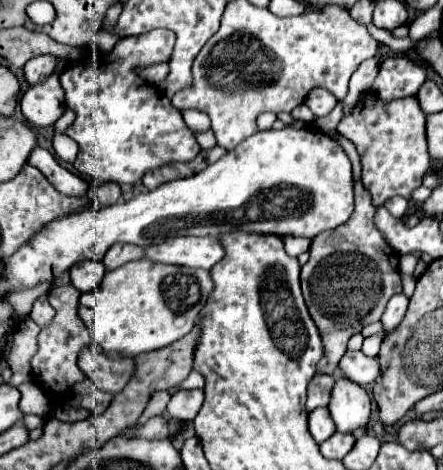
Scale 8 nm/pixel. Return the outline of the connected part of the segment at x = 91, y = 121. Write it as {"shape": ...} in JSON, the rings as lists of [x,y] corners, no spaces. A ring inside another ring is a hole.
{"shape":[[[153,29],[141,35],[123,37],[111,53],[105,55],[101,69],[65,69],[59,81],[65,89],[65,99],[71,109],[75,109],[77,119],[67,127],[67,135],[77,141],[79,153],[75,159],[75,169],[81,175],[89,175],[101,183],[137,183],[147,171],[153,171],[165,163],[173,161],[191,161],[197,151],[201,151],[191,129],[185,125],[181,111],[173,107],[167,97],[161,97],[159,91],[135,75],[135,67],[169,61],[175,45],[175,35],[169,29]]]}

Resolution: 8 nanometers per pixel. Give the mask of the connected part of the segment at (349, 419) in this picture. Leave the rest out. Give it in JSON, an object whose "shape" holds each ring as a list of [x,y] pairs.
{"shape":[[[337,375],[329,411],[337,425],[337,431],[353,433],[369,425],[371,397],[363,387],[357,387],[355,383],[349,383],[343,375]]]}

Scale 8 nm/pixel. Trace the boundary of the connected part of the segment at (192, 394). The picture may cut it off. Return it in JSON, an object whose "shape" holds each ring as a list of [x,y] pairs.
{"shape":[[[189,389],[189,391],[177,391],[171,395],[171,401],[167,405],[169,417],[177,417],[181,421],[193,421],[203,405],[203,389]]]}

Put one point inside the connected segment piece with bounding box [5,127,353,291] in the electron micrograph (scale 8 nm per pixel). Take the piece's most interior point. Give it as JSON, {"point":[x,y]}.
{"point":[298,181]}

